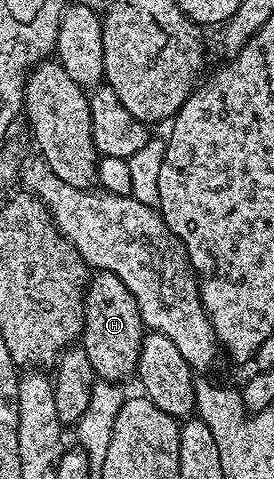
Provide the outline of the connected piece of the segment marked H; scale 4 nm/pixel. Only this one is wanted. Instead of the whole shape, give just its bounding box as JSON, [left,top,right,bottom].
[79,270,147,384]

